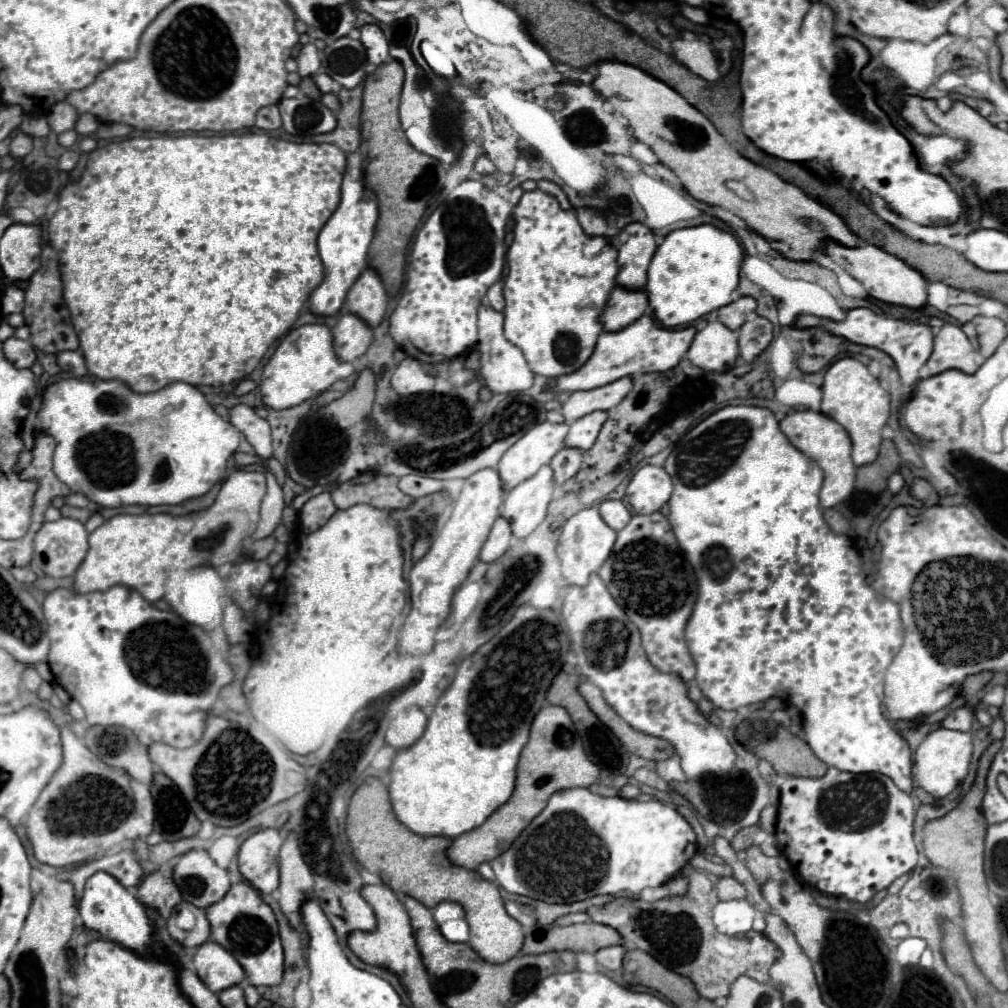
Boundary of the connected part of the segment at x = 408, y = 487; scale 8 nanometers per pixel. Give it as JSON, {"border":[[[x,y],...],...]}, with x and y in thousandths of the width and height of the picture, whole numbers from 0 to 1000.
{"border":[[[400,472],[396,476],[396,484],[410,492],[410,494],[420,494],[432,488],[439,486],[439,478],[438,476],[430,476],[430,474],[420,474],[420,472]]]}

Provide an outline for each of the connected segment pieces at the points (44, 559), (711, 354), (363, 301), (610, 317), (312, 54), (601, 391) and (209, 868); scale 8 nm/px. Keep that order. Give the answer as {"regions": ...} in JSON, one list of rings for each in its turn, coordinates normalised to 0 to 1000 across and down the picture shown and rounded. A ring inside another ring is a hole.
{"regions":[[[[61,514],[57,518],[45,518],[35,532],[35,546],[33,546],[33,560],[39,562],[47,571],[53,573],[66,573],[76,567],[80,558],[86,552],[88,530],[78,516]]],[[[701,319],[699,325],[691,327],[682,347],[682,355],[686,361],[709,369],[727,365],[733,354],[737,355],[733,351],[731,327],[719,325],[715,319]]],[[[370,266],[358,270],[342,296],[342,306],[358,313],[366,323],[374,323],[384,308],[384,290]]],[[[610,284],[602,300],[602,306],[596,312],[598,325],[604,329],[612,329],[612,325],[620,325],[628,317],[636,315],[642,304],[644,296],[640,288],[620,288],[616,284]]],[[[303,44],[295,56],[295,73],[297,75],[309,75],[316,69],[318,62],[316,62],[316,54],[314,54],[314,48],[311,44]]],[[[620,375],[620,377],[610,377],[606,381],[600,381],[600,383],[594,383],[588,387],[566,389],[564,395],[557,401],[557,411],[561,413],[563,419],[568,419],[568,417],[582,413],[586,409],[592,409],[592,407],[602,409],[622,393],[626,383],[628,383],[626,375]]],[[[189,843],[182,847],[172,861],[172,871],[182,893],[195,901],[205,901],[217,895],[229,881],[225,863],[215,859],[203,843]]]]}

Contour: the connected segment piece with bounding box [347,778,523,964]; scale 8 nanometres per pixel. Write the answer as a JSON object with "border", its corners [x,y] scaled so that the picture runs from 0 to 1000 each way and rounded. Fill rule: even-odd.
{"border":[[[364,772],[350,788],[344,808],[344,831],[352,853],[366,865],[378,869],[392,885],[418,893],[424,901],[438,893],[449,893],[463,905],[467,921],[467,940],[487,956],[499,956],[515,946],[519,938],[517,917],[501,903],[493,877],[473,871],[473,863],[463,863],[443,851],[447,831],[416,829],[398,817],[390,804],[384,780],[376,772]]]}

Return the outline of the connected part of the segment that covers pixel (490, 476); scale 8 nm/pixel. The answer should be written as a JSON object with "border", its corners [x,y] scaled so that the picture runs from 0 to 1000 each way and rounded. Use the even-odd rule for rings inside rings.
{"border":[[[479,464],[465,474],[452,475],[447,483],[454,484],[454,494],[445,516],[430,532],[426,548],[408,563],[408,607],[396,627],[396,645],[402,649],[426,649],[430,645],[432,627],[445,611],[447,593],[473,558],[475,546],[483,536],[489,518],[495,514],[495,502],[503,490],[491,464]]]}

